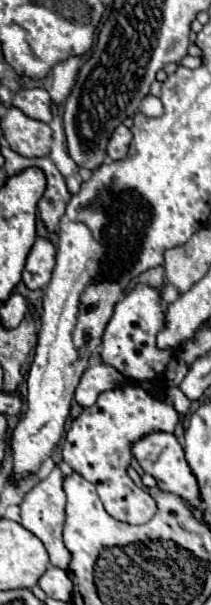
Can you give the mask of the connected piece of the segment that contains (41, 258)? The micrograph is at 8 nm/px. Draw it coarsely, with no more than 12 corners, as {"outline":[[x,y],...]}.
{"outline":[[37,238],[23,270],[29,290],[49,284],[55,246]]}

